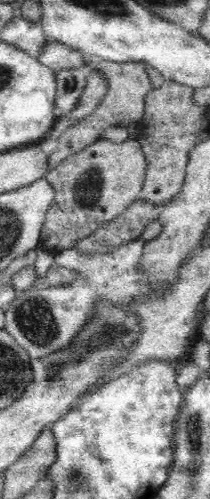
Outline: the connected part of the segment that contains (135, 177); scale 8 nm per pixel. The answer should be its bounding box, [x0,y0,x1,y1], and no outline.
[41,138,147,255]

